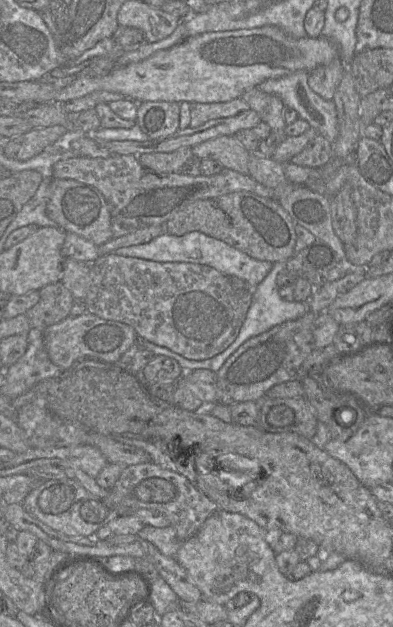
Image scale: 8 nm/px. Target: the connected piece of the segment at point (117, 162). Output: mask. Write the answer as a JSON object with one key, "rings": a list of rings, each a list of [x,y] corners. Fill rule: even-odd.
{"rings":[[[134,155],[64,158],[54,164],[53,178],[73,179],[95,187],[109,204],[112,220],[135,229],[164,226],[178,211],[194,201],[216,198],[233,192],[248,191],[274,199],[274,190],[258,183],[249,174],[228,168],[223,168],[218,174],[211,176],[155,173],[144,168]]]}

